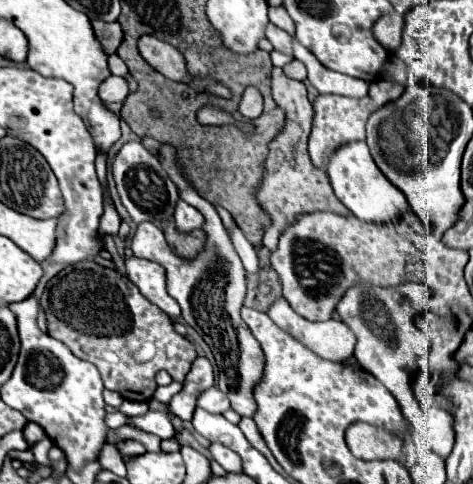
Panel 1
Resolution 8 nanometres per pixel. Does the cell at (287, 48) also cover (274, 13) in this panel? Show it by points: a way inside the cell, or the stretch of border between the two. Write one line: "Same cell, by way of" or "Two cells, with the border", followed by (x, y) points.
Two cells, with the border (270, 23), (273, 23), (276, 27), (279, 27), (281, 30), (287, 32), (289, 36), (294, 37)

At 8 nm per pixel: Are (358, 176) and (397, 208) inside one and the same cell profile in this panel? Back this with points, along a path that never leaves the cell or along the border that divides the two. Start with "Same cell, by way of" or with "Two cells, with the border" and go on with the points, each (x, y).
Same cell, by way of (380, 192)

